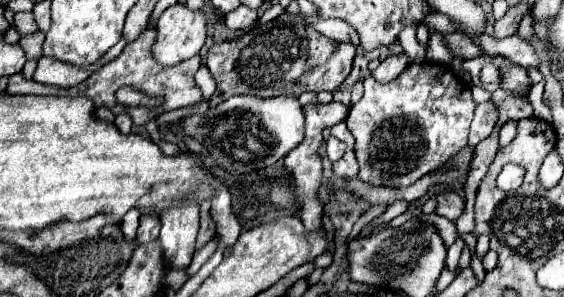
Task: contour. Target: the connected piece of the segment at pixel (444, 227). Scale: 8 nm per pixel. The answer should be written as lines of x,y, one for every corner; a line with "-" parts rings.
435,212
431,214
421,214
420,216
414,217
412,219
434,224
446,247
451,246
460,236
454,222
444,217
438,216

